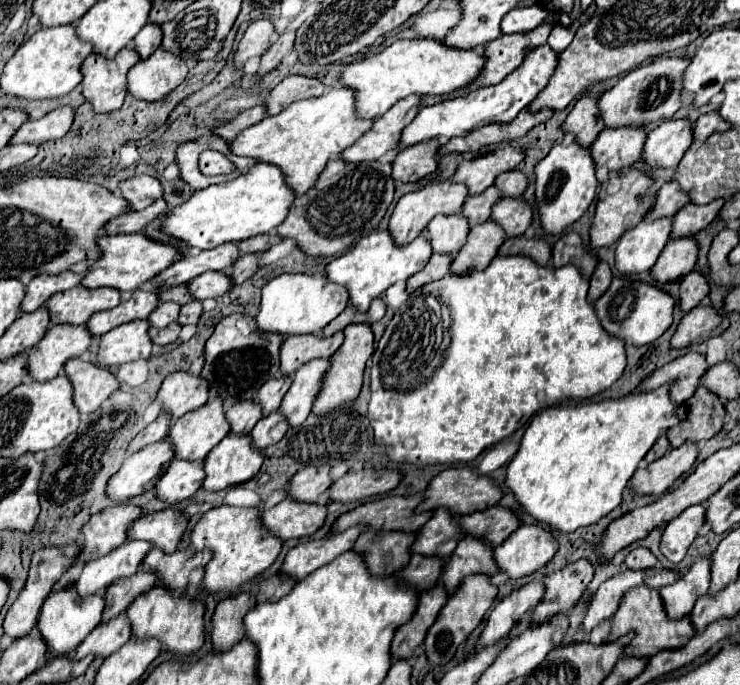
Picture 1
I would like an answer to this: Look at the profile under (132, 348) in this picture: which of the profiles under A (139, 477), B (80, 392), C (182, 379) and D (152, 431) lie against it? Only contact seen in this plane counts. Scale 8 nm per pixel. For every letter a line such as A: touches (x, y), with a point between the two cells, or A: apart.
A: apart
B: touches (102, 366)
C: apart
D: apart

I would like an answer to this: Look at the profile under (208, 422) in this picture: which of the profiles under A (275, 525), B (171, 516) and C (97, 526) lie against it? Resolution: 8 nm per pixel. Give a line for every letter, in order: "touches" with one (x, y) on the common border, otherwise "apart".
A: apart
B: apart
C: apart

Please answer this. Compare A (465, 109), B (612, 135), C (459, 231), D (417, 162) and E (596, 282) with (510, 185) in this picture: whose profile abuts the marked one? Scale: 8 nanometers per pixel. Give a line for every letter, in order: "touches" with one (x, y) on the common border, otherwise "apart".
A: apart
B: apart
C: apart
D: apart
E: apart

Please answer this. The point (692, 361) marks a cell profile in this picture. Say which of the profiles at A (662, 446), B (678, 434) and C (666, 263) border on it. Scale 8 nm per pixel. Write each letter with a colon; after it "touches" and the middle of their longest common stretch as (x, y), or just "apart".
A: apart
B: touches (690, 396)
C: apart

